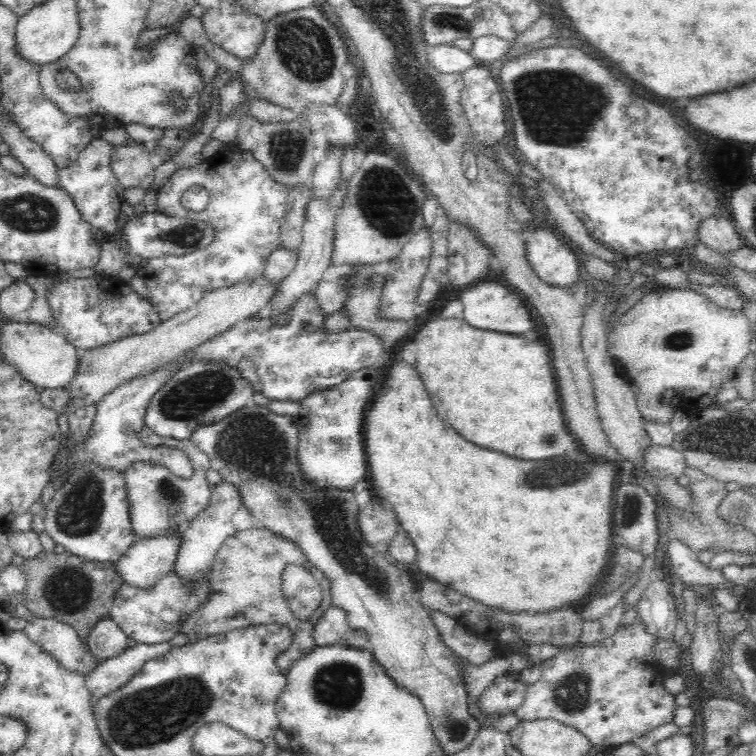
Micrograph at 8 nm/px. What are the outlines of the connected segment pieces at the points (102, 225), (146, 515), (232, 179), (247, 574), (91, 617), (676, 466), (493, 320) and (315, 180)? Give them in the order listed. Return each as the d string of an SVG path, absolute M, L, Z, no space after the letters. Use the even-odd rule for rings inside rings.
M100 136L94 137L90 144L78 154L76 160L66 168L59 170L60 182L58 185L72 195L84 219L102 236L115 235L121 228L124 218L121 211L122 204L125 203L124 188L112 170L112 160L116 152L117 146L112 142Z
M144 425L139 432L139 439L142 446L146 448L161 447L173 448L186 455L191 464L191 475L181 477L175 475L166 465L144 459L133 460L129 467L125 468L126 486L129 488L129 502L131 507L131 522L137 538L164 534L170 528L179 528L189 524L196 516L198 511L208 506L210 500L211 485L205 479L205 472L210 468L207 456L203 454L190 439L179 440L162 438L158 436L150 427Z
M225 145L200 164L176 170L156 191L158 211L168 216L203 220L214 231L214 240L204 248L184 256L166 254L142 259L134 265L136 275L142 277L149 300L162 321L196 304L206 290L224 288L264 273L267 256L281 244L279 232L285 217L289 186L274 179L250 151ZM192 186L203 187L209 193L205 210L196 212L181 205L182 194Z
M254 526L249 530L236 532L224 540L210 564L210 587L212 596L206 606L190 614L176 628L188 639L188 643L198 642L210 636L223 634L238 628L256 626L256 624L282 624L292 632L292 644L276 658L276 666L286 673L302 656L308 656L316 648L314 626L328 607L332 605L330 579L320 569L308 563L296 541L271 532L268 528ZM286 564L298 564L310 570L321 586L322 602L314 611L311 620L298 621L287 607L280 588L280 575Z
M43 548L30 560L20 566L25 576L25 587L21 592L24 606L34 616L43 619L54 617L62 623L70 624L86 640L92 628L103 615L111 610L111 598L116 589L124 583L115 562L96 562L78 554L64 552L56 555Z
M652 444L646 450L646 468L644 470L647 479L653 476L652 471L662 473L662 475L674 475L678 478L683 474L686 465L684 453L674 450L671 446Z
M478 282L476 287L466 291L456 292L454 297L464 306L464 320L476 328L484 328L494 332L508 332L510 334L526 334L534 330L534 318L528 306L524 306L524 297L518 292L512 292L508 286L496 282Z
M338 144L329 146L324 154L324 160L314 164L310 177L314 198L327 197L340 181L340 176L342 176L340 162L342 162L344 152L345 148Z

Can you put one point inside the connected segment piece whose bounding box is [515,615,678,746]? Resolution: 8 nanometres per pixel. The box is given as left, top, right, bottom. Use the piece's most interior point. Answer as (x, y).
(613, 690)

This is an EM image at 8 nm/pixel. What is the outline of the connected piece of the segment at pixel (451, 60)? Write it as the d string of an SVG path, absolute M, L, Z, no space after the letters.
M436 44L428 49L430 65L434 65L443 74L462 73L467 68L478 64L478 60L470 51L462 50L450 44Z

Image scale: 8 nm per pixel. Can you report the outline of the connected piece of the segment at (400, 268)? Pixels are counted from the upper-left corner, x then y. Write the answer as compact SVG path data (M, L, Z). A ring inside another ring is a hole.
M423 226L418 232L415 232L408 242L403 244L402 250L398 256L391 258L387 274L384 276L382 288L382 308L380 313L382 317L392 319L410 320L416 314L417 297L421 290L422 280L432 258L432 229L430 226Z

